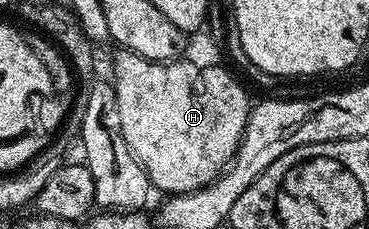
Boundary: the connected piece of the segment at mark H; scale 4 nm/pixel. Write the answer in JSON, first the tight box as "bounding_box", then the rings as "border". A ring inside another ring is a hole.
{"bounding_box":[111,50,248,196],"border":[[[120,50],[117,53],[111,79],[118,98],[118,118],[122,118],[122,138],[126,138],[126,146],[130,146],[134,158],[144,167],[149,185],[168,196],[181,196],[218,179],[231,164],[248,125],[247,90],[224,66],[203,69],[185,58],[153,62],[133,52]]]}

